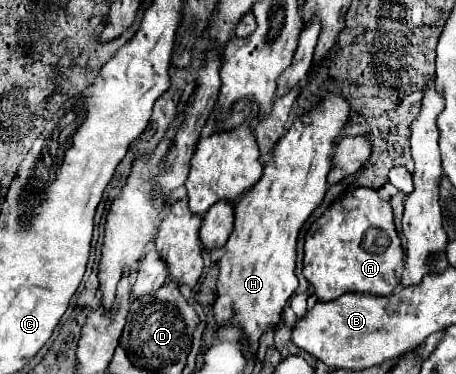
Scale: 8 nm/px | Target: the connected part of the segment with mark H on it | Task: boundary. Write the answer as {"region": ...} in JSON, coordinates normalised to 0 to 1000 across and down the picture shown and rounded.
{"region":[[[717,251],[695,283],[660,305],[634,353],[607,374],[594,406],[594,428],[577,439],[577,471],[568,487],[537,513],[537,524],[515,551],[515,599],[511,620],[493,652],[493,674],[480,690],[480,738],[476,738],[476,802],[467,813],[476,861],[511,856],[529,872],[537,904],[564,936],[568,904],[586,877],[599,877],[616,861],[621,824],[629,802],[651,775],[647,738],[647,663],[651,631],[682,567],[708,540],[717,513],[717,465],[726,455],[726,428],[735,406],[735,374],[765,321],[770,278],[752,251]]]}

